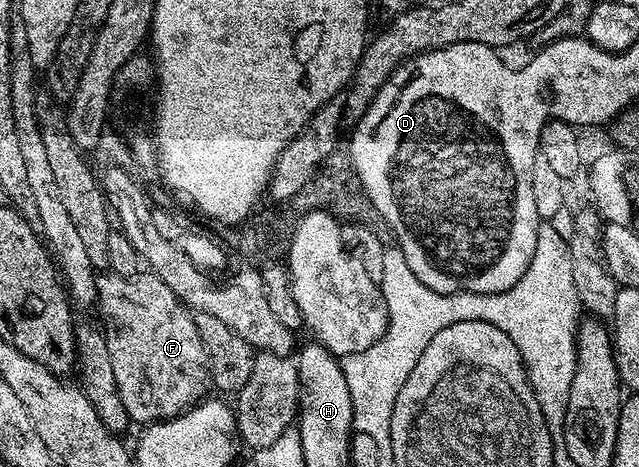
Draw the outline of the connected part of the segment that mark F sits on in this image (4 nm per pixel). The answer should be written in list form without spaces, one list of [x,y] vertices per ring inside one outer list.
[[[105,271],[97,277],[97,300],[95,304],[96,311],[101,312],[101,317],[105,320],[103,324],[103,332],[105,334],[105,343],[112,358],[112,368],[115,370],[117,381],[120,382],[121,393],[123,399],[123,407],[129,413],[132,422],[145,421],[141,423],[152,423],[155,421],[169,421],[173,417],[180,417],[183,413],[188,413],[193,406],[199,401],[206,400],[207,394],[211,389],[211,378],[209,376],[209,356],[203,345],[203,339],[199,335],[199,327],[197,326],[197,318],[191,312],[188,305],[183,304],[175,295],[175,291],[171,291],[171,287],[167,287],[167,283],[163,283],[163,279],[159,279],[151,271],[138,271],[133,277],[121,277],[112,271]]]

